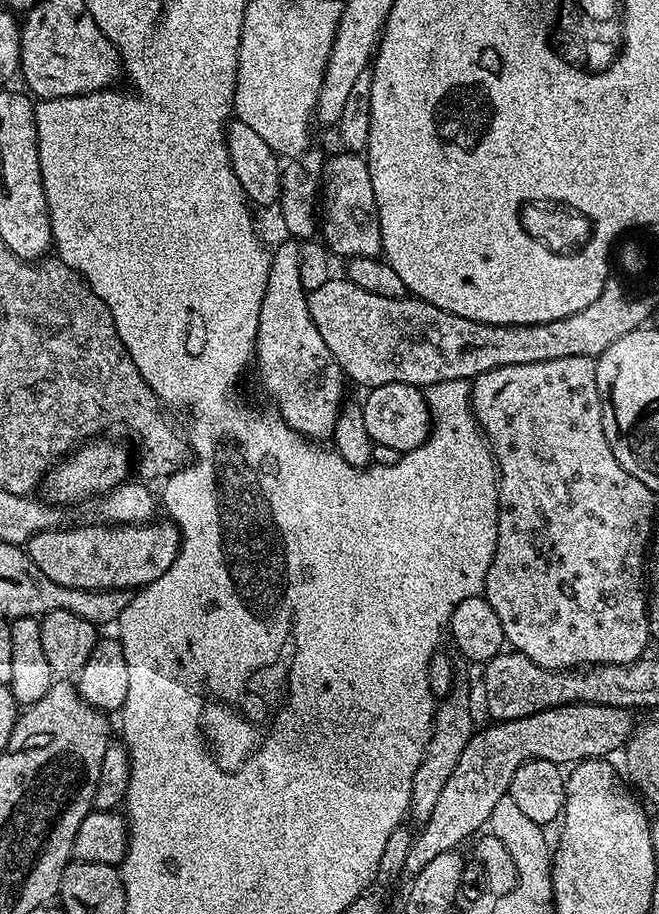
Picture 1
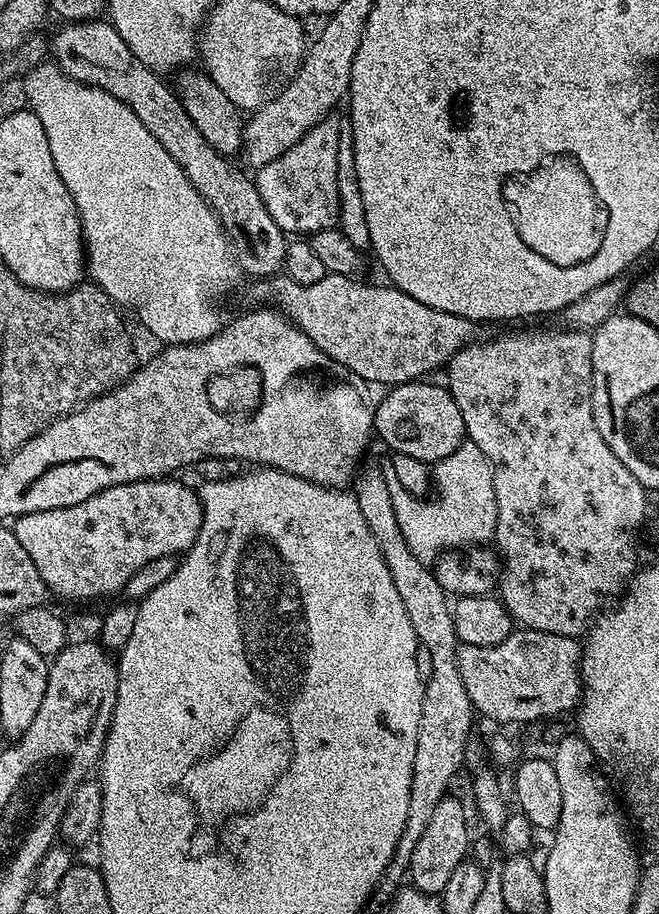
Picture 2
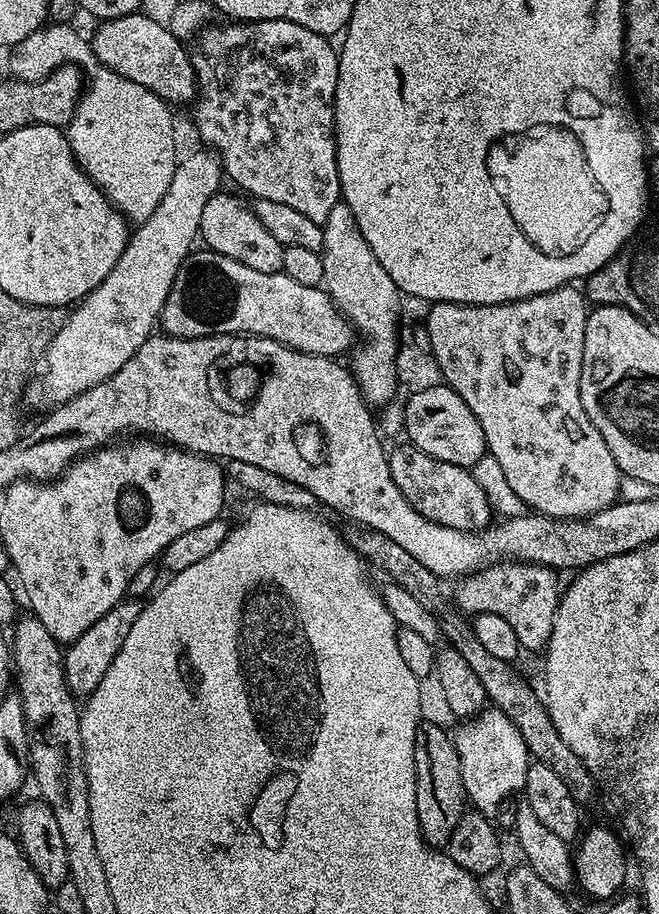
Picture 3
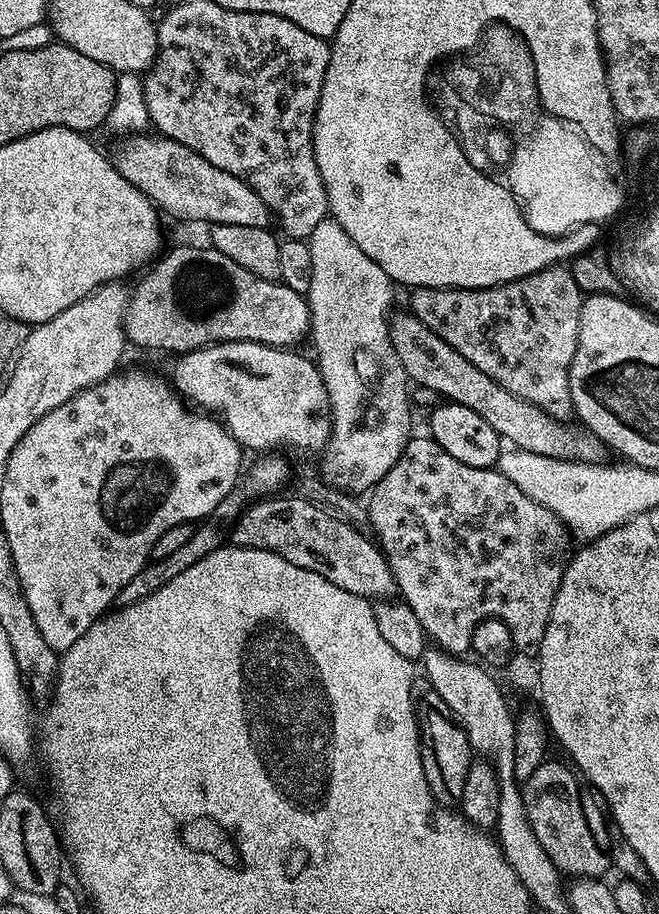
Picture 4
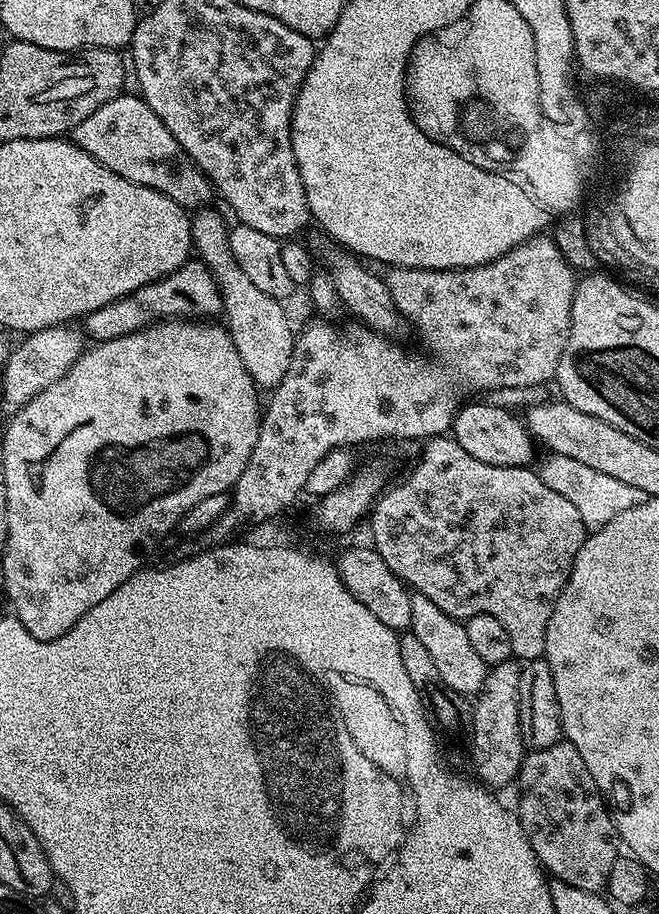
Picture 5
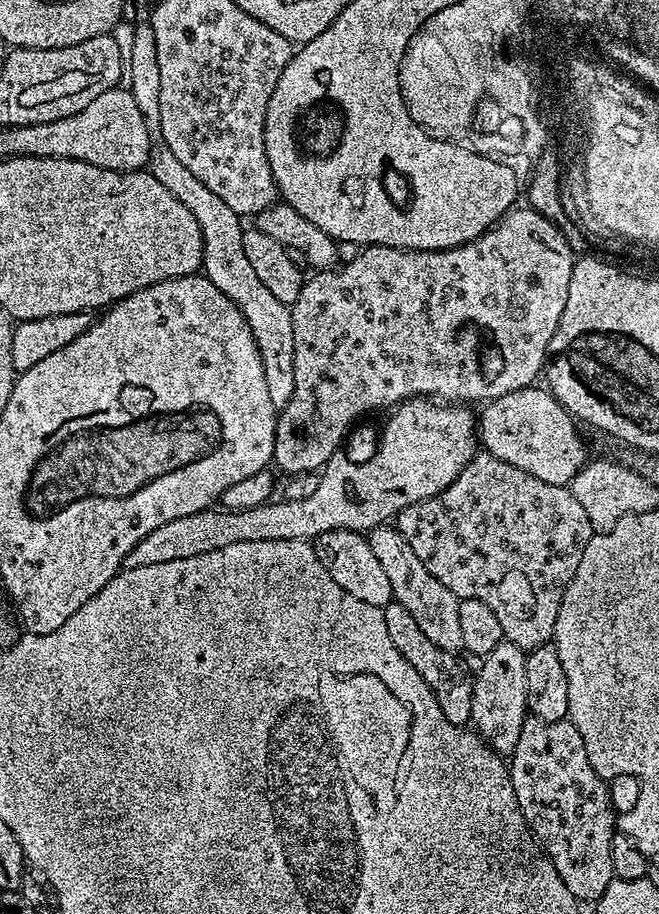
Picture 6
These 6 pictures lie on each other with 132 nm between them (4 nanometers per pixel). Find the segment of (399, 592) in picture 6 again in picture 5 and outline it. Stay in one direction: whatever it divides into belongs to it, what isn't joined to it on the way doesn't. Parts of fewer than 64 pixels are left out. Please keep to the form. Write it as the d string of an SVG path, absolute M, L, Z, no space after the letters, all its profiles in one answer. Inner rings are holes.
M416 594L410 602L410 622L411 635L416 636L422 646L426 646L426 651L434 661L438 674L442 674L442 682L446 682L446 686L465 694L475 694L484 687L489 665L484 664L482 658L478 658L478 654L471 648L470 638L466 638L466 630L461 621L450 618L446 610L438 610L438 606L430 602L430 598Z

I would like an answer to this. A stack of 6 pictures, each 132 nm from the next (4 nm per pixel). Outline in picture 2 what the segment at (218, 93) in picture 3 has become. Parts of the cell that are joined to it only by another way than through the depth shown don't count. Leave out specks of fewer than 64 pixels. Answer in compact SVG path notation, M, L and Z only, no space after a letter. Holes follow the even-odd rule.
M325 118L313 126L296 144L290 146L280 157L274 158L268 164L259 165L255 173L256 189L266 206L270 210L270 218L278 222L285 234L296 238L311 237L314 232L321 232L327 228L337 227L340 219L340 199L338 198L338 138L340 124Z

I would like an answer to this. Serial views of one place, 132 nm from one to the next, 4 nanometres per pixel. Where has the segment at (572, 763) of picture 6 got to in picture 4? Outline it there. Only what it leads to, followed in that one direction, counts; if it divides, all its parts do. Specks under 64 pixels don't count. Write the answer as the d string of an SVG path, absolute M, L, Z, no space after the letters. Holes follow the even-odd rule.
M545 759L544 764L538 766L538 770L534 770L528 780L523 781L522 791L530 825L534 828L542 849L546 850L554 866L565 877L603 877L603 872L608 868L608 860L588 825L588 816L584 813L583 802L580 801L581 781L567 763L559 764L552 759Z

